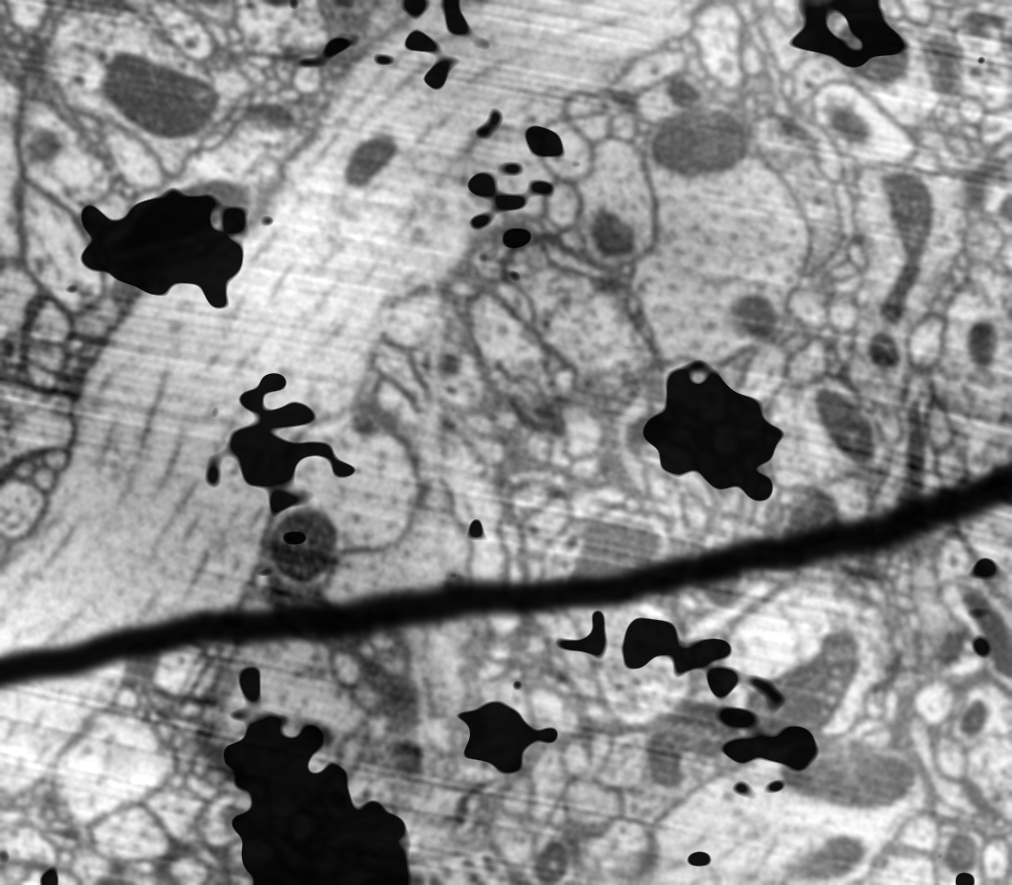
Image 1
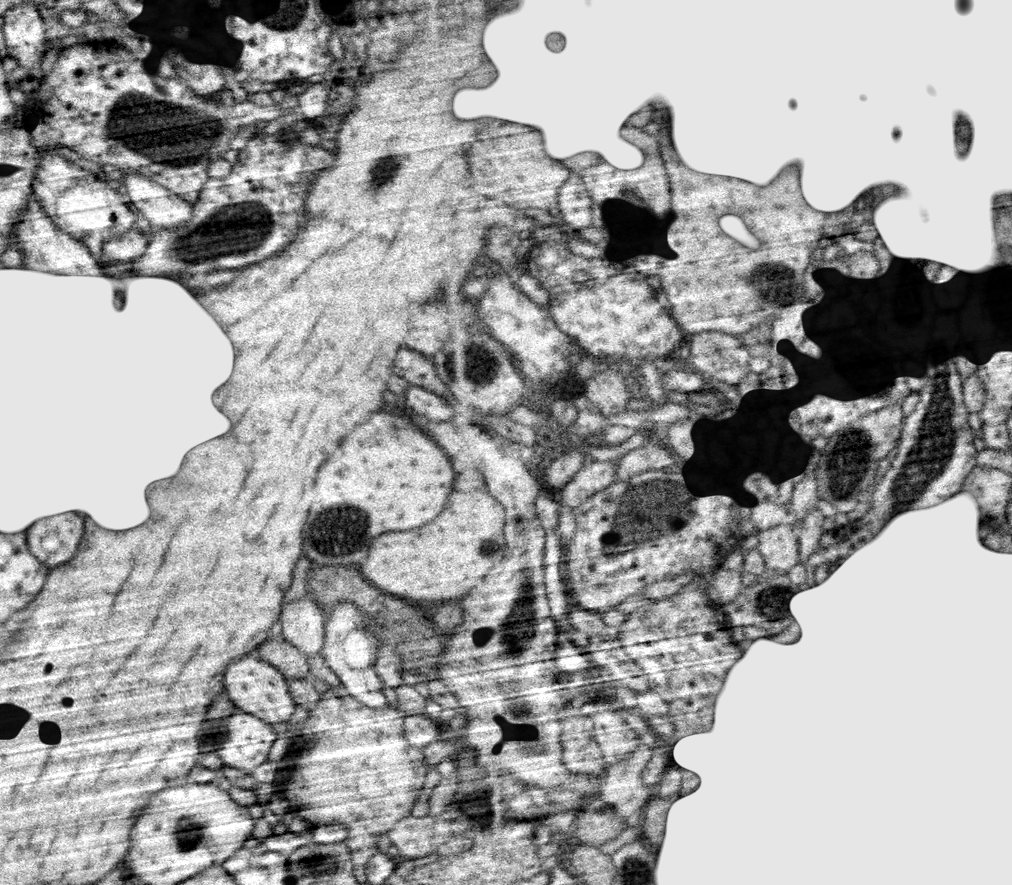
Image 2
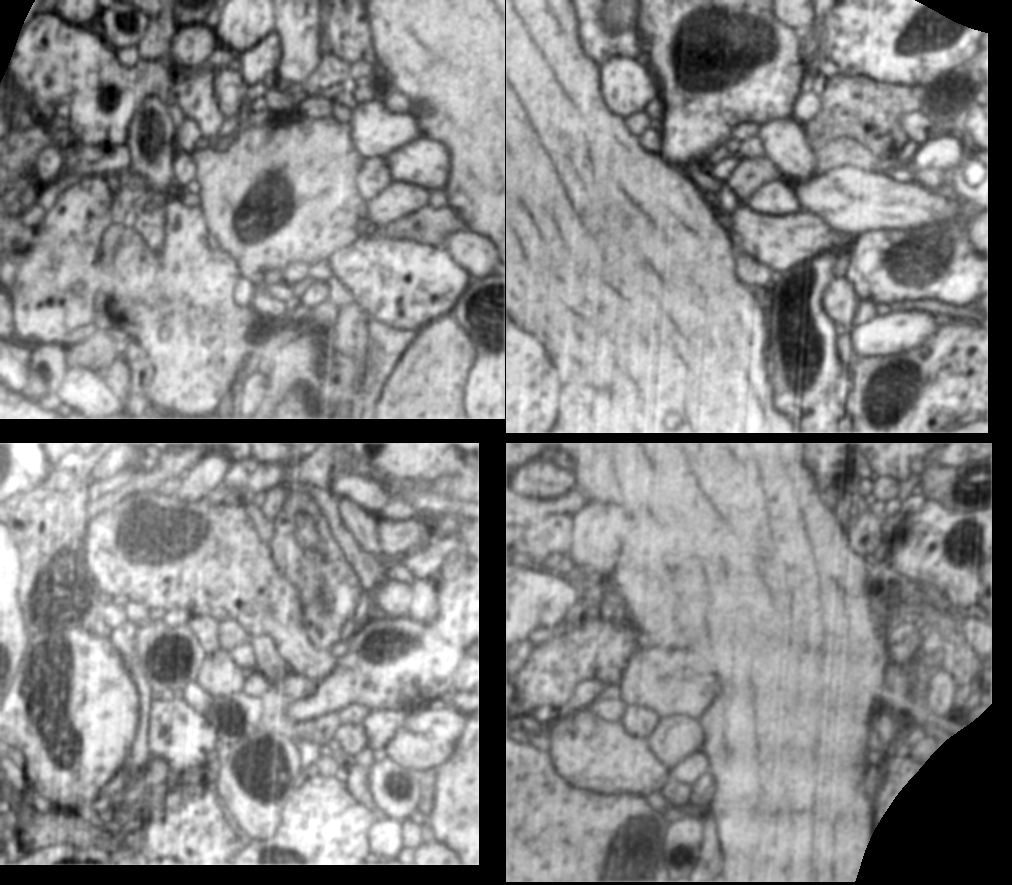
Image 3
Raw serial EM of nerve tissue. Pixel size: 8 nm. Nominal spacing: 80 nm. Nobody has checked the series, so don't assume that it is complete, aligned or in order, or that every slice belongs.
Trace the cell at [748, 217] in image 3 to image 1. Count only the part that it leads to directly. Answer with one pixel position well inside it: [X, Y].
[60, 260]

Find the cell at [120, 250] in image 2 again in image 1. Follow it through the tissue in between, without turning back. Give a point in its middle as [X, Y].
[112, 211]

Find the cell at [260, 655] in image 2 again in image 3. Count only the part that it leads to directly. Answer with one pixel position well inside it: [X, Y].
[398, 198]

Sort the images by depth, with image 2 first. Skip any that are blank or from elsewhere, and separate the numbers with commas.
2, 1, 3

